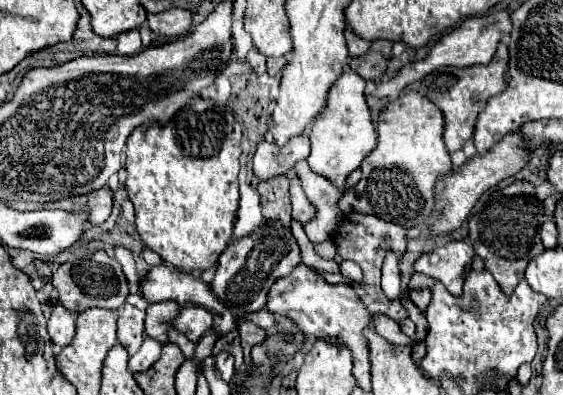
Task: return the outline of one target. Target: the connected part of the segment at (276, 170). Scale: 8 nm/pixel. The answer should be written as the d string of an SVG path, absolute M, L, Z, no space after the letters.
M296 136L286 146L276 146L270 138L260 142L254 154L254 176L258 180L272 180L288 174L298 160L306 160L310 154L308 136Z

